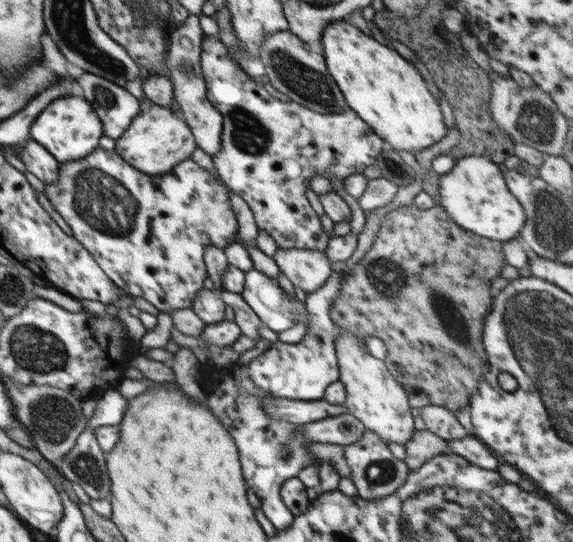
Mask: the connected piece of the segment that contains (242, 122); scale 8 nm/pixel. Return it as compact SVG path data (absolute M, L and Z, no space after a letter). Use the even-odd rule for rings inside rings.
M205 35L200 56L207 99L222 116L221 147L219 153L212 157L213 168L217 170L220 179L224 180L228 189L247 202L258 230L267 232L279 248L325 250L331 235L323 231L320 217L311 208L305 196L306 185L315 176L344 180L351 175L363 174L366 167L376 164L377 156L383 149L383 139L377 137L353 109L323 115L293 101L278 101L263 86L257 85L257 80L249 76L228 54L228 49L220 38Z

